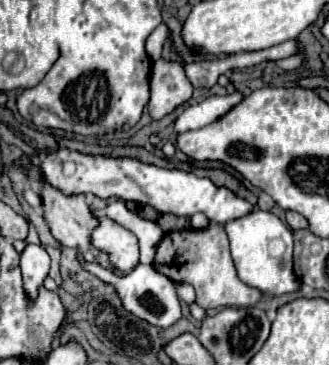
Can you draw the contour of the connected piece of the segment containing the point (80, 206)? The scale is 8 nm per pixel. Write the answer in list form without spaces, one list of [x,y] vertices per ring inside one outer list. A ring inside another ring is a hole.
[[[42,175],[38,179],[44,183],[44,187],[42,187],[42,209],[44,209],[44,221],[48,223],[52,235],[62,245],[72,247],[72,249],[78,249],[84,255],[86,261],[92,261],[92,263],[98,263],[98,265],[104,265],[104,267],[110,269],[108,257],[104,253],[100,253],[98,249],[94,249],[92,243],[90,243],[90,233],[94,229],[94,223],[98,223],[98,221],[92,217],[86,201],[84,201],[84,195],[66,195],[60,189],[52,187]]]

